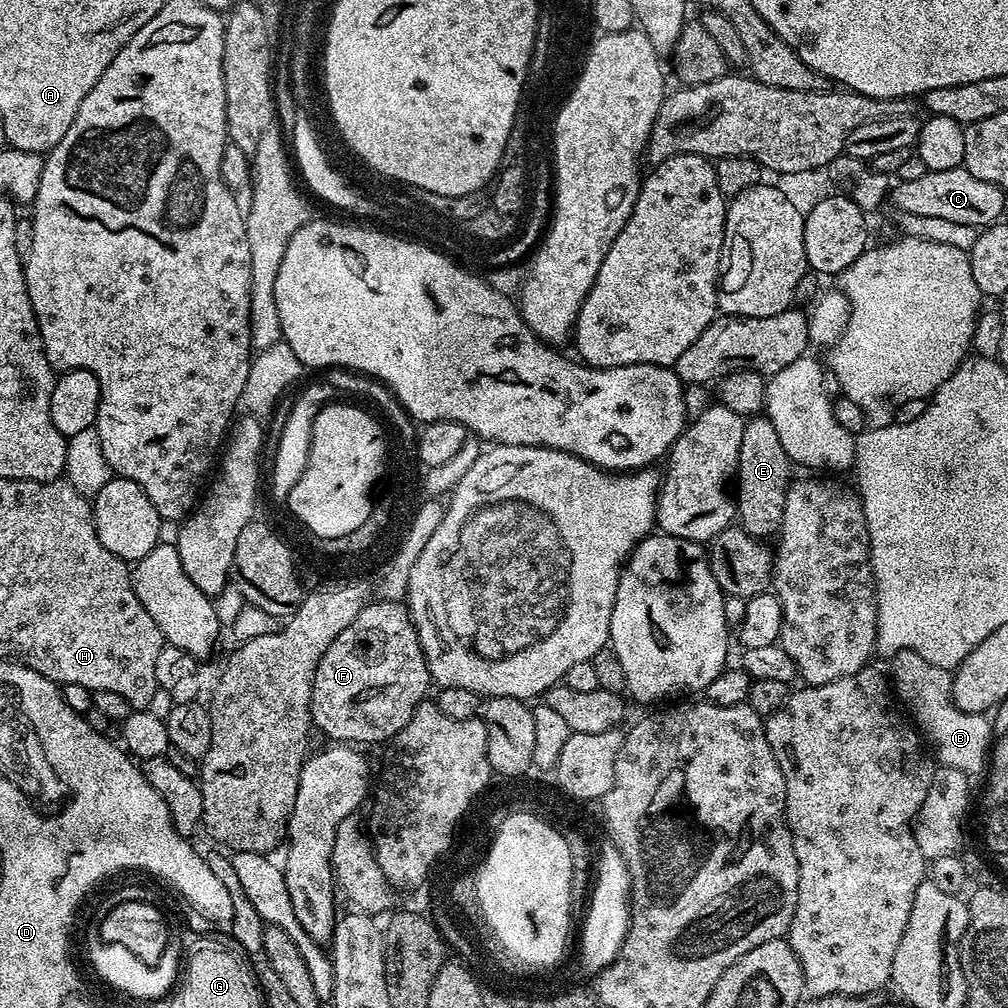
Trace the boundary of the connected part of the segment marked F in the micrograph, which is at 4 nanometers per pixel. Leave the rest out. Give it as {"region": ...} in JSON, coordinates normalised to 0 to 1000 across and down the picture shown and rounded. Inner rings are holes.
{"region":[[[396,595],[366,597],[355,613],[327,637],[323,649],[319,649],[315,657],[310,682],[310,718],[317,721],[329,736],[346,740],[380,739],[394,730],[399,720],[407,716],[413,701],[422,697],[425,679],[425,658],[404,602]]]}

